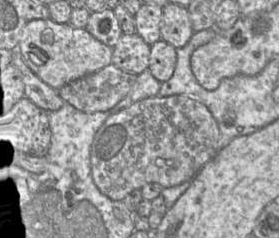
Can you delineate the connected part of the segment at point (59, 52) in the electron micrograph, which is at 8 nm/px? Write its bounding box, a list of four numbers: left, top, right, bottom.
[19,19,112,90]

